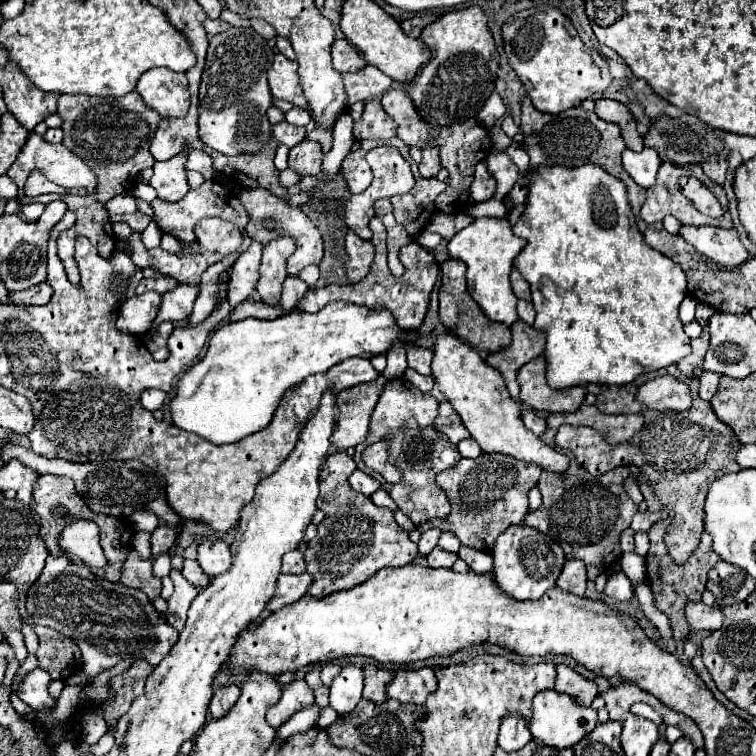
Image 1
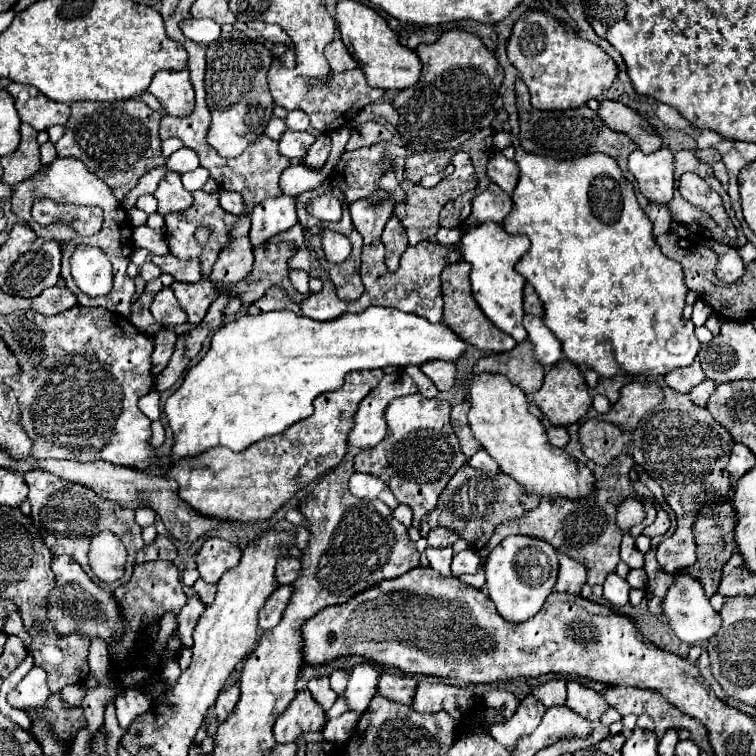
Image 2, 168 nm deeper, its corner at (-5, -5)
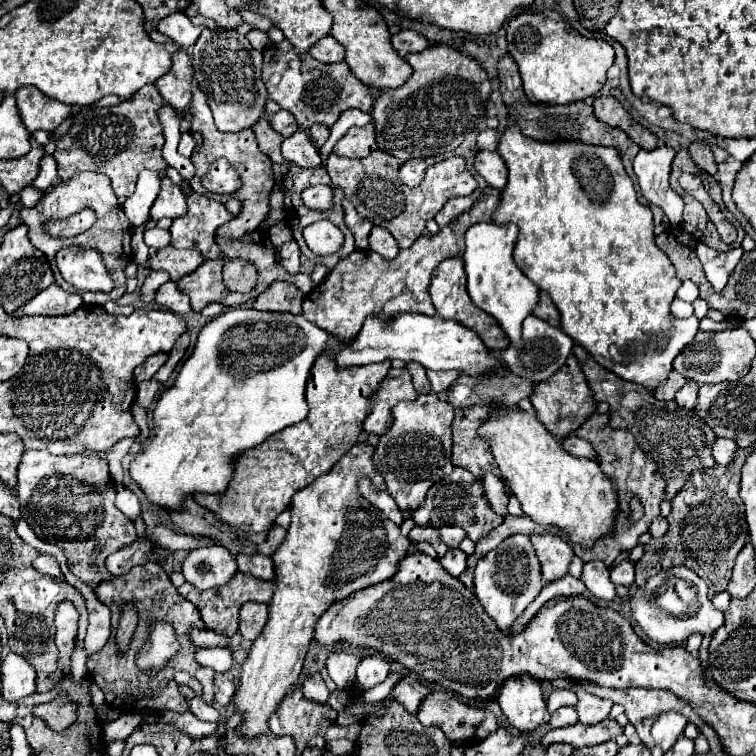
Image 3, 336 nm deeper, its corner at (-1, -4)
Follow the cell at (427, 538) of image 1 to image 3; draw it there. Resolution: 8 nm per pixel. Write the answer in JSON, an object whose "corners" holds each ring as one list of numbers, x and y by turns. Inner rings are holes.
{"corners":[[445,525,445,527,439,529,439,533,441,533,441,539,449,547,459,547,459,543,467,537,467,533,461,527,455,527,455,525]]}

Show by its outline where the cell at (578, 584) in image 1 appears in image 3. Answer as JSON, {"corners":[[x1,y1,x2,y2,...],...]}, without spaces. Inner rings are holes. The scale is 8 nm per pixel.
{"corners":[[533,533,529,535,529,539,535,547,535,555,539,555,545,583,551,583,567,575,567,567,575,553,573,547,563,537,559,537,557,533,543,533,543,535]]}

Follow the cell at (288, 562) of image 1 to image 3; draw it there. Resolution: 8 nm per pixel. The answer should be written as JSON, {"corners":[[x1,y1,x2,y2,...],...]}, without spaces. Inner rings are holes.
{"corners":[[237,555,235,563,237,563,237,569,241,573,249,573,249,575,265,579,265,581,273,581,273,577,275,577,271,557,265,557,265,555]]}

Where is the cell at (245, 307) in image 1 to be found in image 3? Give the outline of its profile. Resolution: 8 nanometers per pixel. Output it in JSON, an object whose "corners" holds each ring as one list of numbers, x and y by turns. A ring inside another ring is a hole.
{"corners":[[275,281,267,291,263,291,255,299,253,307,259,311,283,311,283,313,299,315,301,303,303,303,303,293,295,285]]}

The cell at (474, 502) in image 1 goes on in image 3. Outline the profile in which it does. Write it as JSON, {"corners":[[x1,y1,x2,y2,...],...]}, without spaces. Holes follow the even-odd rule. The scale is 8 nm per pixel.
{"corners":[[455,467,451,475,443,477,441,481,433,483,425,495,425,501,413,511,411,519,417,525,431,525,431,527,443,527,443,525,459,525,467,531,467,537,471,541,479,541,483,535,487,535,489,531,497,529,501,519,499,515,495,515,491,511,491,505,487,503,481,483,465,469]]}

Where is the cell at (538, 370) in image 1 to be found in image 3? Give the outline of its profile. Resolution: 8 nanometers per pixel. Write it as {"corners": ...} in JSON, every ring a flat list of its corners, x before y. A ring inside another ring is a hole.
{"corners":[[573,355,559,369,559,373,555,373,551,379,535,385,533,395,531,395,531,403,535,407,537,419,545,425,545,429,549,433,553,433,559,439,575,433,587,421,587,417,597,409,597,403,593,399,593,391,589,389,587,379,579,367,579,361]]}

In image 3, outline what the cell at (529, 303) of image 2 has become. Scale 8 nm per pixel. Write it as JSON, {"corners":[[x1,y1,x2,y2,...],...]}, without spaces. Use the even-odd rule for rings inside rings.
{"corners":[[545,291,541,293,539,305,535,307,533,315,539,317,539,319,543,319,543,321,547,321,547,323,551,323,553,327,559,327,559,311,557,311,557,307,553,305,551,297,549,297]]}

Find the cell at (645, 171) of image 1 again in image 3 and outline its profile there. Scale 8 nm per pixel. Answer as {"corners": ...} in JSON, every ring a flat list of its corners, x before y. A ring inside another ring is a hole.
{"corners":[[657,147,653,151,641,149,633,161,633,169,645,199,665,211,671,225,677,227,683,215,683,199,669,187,671,163,675,149]]}

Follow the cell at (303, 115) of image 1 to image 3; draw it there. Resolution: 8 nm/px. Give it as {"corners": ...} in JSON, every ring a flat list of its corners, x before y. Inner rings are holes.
{"corners":[[277,111,277,113,273,113,273,115,269,115,267,117,269,119,269,125,277,131,277,133,281,133,283,137,291,137,295,131,297,131,297,121,289,115,289,111]]}

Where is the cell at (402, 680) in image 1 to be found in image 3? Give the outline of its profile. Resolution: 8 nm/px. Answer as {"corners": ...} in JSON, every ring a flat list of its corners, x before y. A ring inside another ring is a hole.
{"corners":[[431,691,431,699,419,707,417,719,423,725,439,727,449,741,461,743,479,743,489,733,497,729,495,715,491,711,465,705,453,699,447,691]]}

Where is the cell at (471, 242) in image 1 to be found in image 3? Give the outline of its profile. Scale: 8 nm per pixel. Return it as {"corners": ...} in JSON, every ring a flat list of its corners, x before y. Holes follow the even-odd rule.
{"corners":[[515,223,473,225,465,233,467,249,463,253,463,265,467,273,467,291,473,303,499,321,501,329,507,333,511,343,519,339,521,323,525,317,533,313,533,309,539,303,539,293,541,293,541,289,531,279,527,279,513,261,513,247,517,241,517,231,519,227]]}

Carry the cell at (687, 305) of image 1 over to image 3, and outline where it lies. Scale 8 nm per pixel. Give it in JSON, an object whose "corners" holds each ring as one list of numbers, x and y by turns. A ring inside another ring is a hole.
{"corners":[[675,299,675,301,671,303,671,315,673,315,673,317,679,317,679,319,691,317,691,315,693,315,693,305,687,303,687,301]]}

